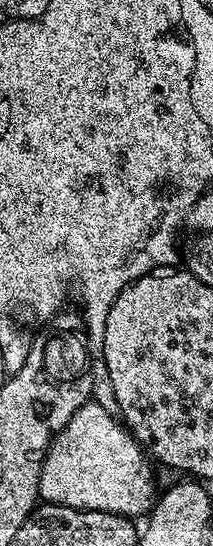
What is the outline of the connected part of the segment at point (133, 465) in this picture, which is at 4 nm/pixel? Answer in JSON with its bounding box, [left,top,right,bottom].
[38,399,156,519]

